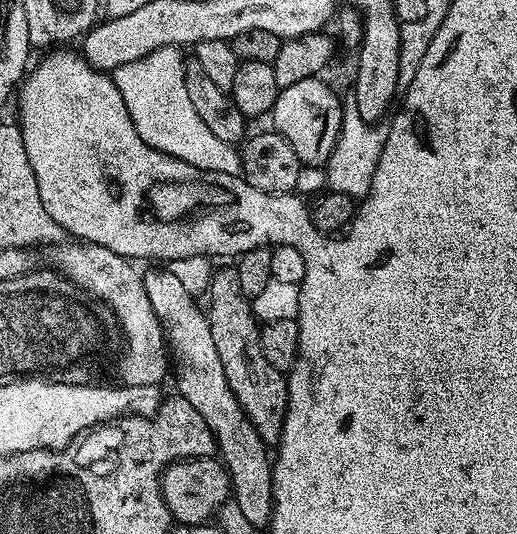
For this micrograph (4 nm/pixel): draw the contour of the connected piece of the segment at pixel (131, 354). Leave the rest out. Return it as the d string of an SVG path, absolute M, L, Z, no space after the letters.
M68 242L56 252L56 260L60 263L59 271L71 283L81 288L87 284L88 288L99 293L105 299L112 301L114 314L119 331L124 331L124 357L120 360L120 378L121 385L146 386L147 384L160 384L163 376L170 372L170 352L166 347L165 334L163 326L160 325L159 319L155 316L154 307L150 304L150 298L147 297L144 277L138 271L137 265L132 260L114 254L113 250L106 250L106 246L98 246L87 242Z

